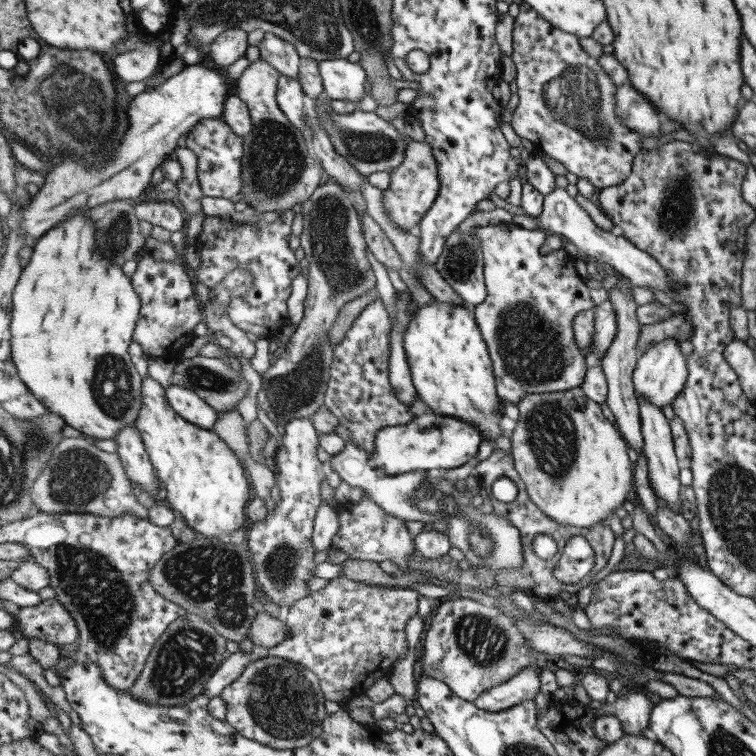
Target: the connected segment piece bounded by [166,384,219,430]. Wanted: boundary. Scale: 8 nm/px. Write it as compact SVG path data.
M173 384L166 390L166 394L169 403L181 417L207 430L214 430L219 420L219 412L201 398L197 391Z

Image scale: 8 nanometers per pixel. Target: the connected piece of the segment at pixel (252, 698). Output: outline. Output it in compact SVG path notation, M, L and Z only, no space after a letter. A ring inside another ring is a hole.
M266 656L251 662L221 696L227 704L227 722L241 734L277 750L309 746L323 734L328 717L320 678L287 658Z

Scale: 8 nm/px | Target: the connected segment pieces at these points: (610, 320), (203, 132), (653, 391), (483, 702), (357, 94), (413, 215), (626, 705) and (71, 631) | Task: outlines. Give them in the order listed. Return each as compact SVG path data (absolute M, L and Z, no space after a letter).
M610 300L596 305L595 324L595 336L593 336L595 348L592 348L594 351L584 351L585 356L590 360L590 366L601 365L619 332L617 312Z
M205 118L197 124L186 136L186 148L193 150L198 157L198 178L204 196L215 198L233 198L241 193L243 188L243 160L246 154L244 138L235 133L233 128L222 118Z
M669 337L658 342L638 360L633 374L633 385L638 397L649 399L657 407L663 408L665 404L672 405L685 387L689 378L688 357L681 352L677 337Z
M536 663L527 665L515 677L481 694L476 706L481 710L497 712L533 701L542 692L541 670Z
M347 59L319 60L325 95L331 100L347 100L359 105L368 95L367 70L361 64Z
M411 141L404 162L393 170L389 186L383 192L386 212L402 230L417 232L420 221L436 204L441 190L441 179L433 148L432 144L425 141Z
M627 692L608 701L591 700L589 704L598 717L607 714L617 716L623 722L625 733L650 732L650 718L655 704L643 692Z
M53 598L35 607L22 608L18 625L25 637L37 636L57 645L73 644L80 638L80 628L68 608Z

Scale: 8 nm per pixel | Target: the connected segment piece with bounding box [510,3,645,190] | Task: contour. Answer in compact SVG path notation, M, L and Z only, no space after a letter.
M520 3L521 12L514 19L513 52L518 76L520 103L512 114L511 125L519 137L530 141L537 155L546 153L578 178L587 178L598 190L622 185L631 176L635 158L642 152L643 133L633 131L618 116L618 86L597 57L585 51L581 38L569 34L541 18L529 4Z

